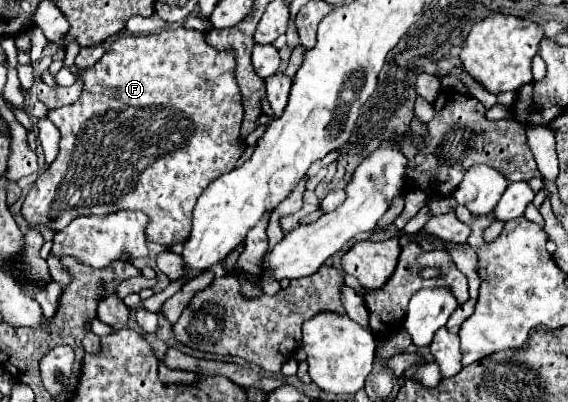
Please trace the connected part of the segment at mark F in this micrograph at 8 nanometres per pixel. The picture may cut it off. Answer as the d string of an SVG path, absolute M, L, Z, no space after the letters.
M174 28L174 30L164 30L160 34L150 34L150 36L118 36L112 42L110 50L102 56L102 60L98 60L92 68L88 68L82 74L84 90L82 90L80 100L70 106L50 110L50 114L48 114L48 118L60 128L62 140L60 140L60 152L58 152L56 160L40 174L40 178L34 182L34 186L26 194L22 214L24 214L26 222L30 224L30 228L38 226L38 228L62 230L76 216L88 216L88 214L106 216L106 214L112 214L118 210L142 210L148 216L146 238L150 242L168 246L168 244L186 240L192 230L192 210L196 206L196 200L200 198L200 194L206 190L206 186L214 178L218 178L226 172L232 172L236 168L240 154L242 154L242 148L238 146L238 138L240 138L240 124L244 120L244 106L242 106L240 86L234 80L234 70L236 70L234 52L230 52L230 50L220 52L220 50L208 46L204 42L200 30Z

